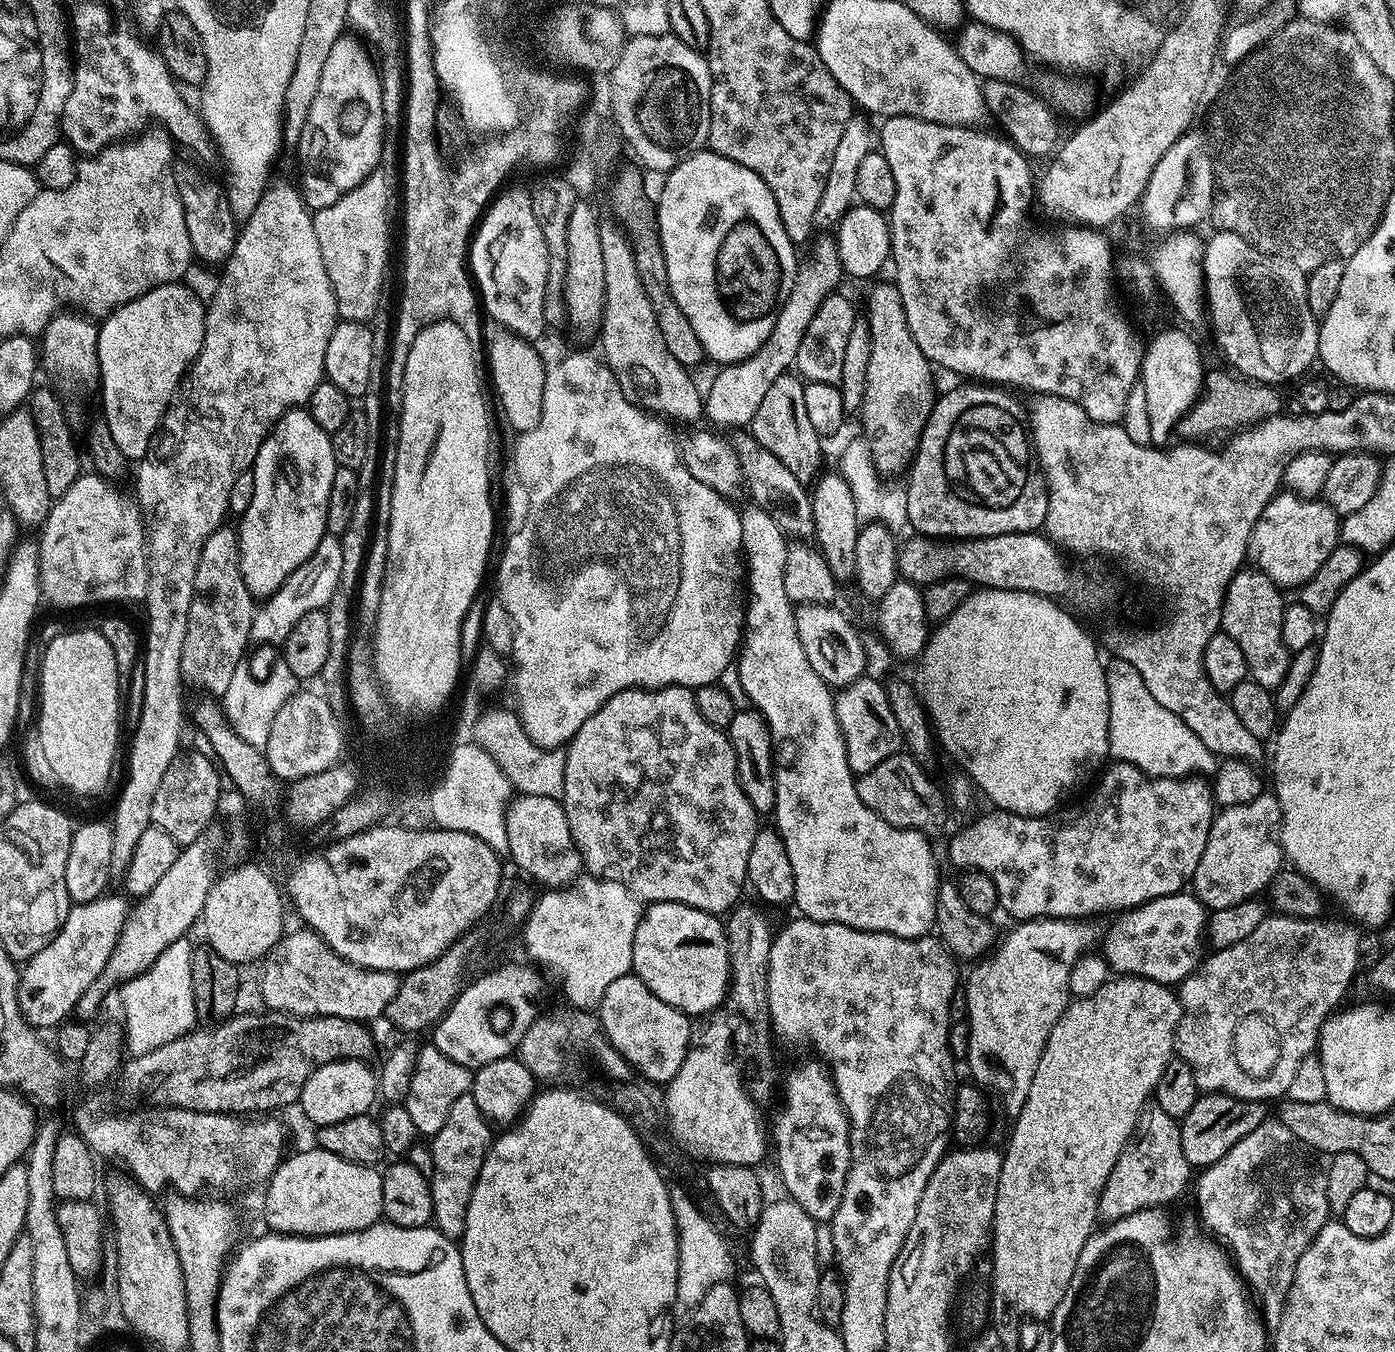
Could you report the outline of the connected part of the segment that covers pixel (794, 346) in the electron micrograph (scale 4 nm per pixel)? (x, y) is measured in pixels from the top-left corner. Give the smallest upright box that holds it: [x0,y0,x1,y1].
[705,236,842,427]

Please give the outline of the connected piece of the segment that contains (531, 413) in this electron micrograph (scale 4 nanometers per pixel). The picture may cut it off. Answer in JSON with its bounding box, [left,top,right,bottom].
[486,330,546,433]

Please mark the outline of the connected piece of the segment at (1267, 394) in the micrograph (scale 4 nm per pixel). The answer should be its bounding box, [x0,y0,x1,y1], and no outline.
[1178,371,1281,437]

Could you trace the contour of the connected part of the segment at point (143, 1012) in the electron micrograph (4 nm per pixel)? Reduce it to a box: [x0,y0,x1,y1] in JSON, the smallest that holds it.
[123,938,198,1057]

